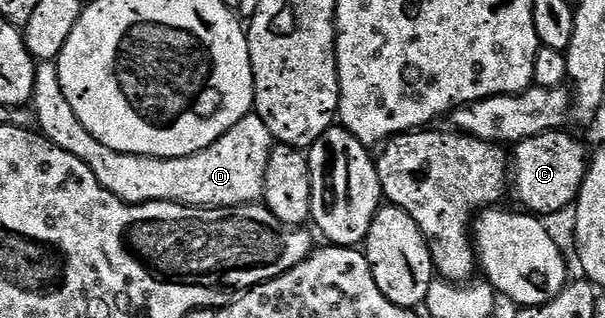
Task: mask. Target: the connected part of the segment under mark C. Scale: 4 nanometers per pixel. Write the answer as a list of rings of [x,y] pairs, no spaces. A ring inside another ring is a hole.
[[[566,131],[540,133],[528,137],[525,141],[516,142],[514,153],[511,153],[511,185],[517,192],[524,208],[533,215],[557,213],[574,204],[581,192],[581,184],[587,172],[587,153],[585,149]]]

